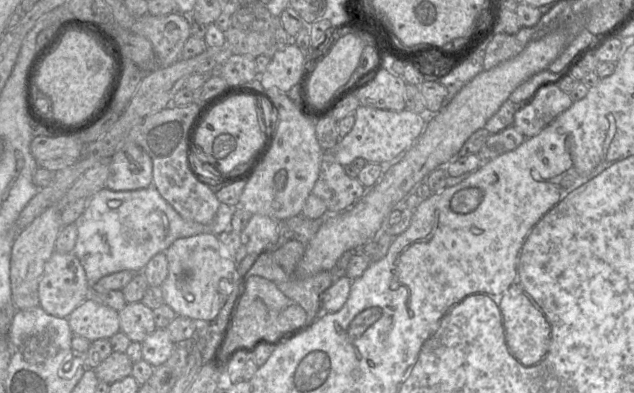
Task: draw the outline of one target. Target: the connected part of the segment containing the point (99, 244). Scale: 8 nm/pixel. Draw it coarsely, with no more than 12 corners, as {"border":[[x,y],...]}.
{"border":[[153,185],[105,187],[75,222],[89,287],[141,272],[179,238],[232,231],[181,217]]}

